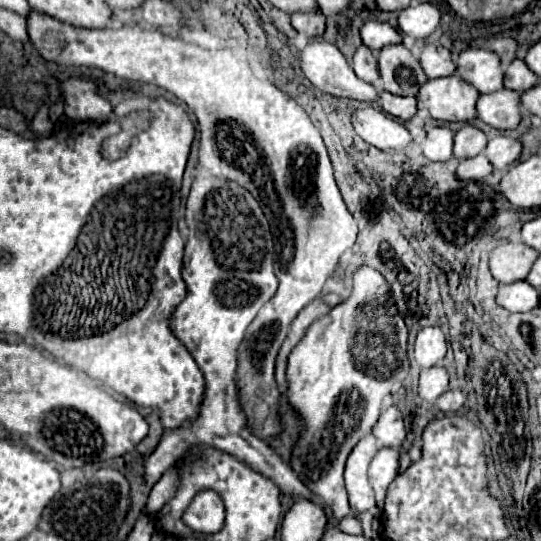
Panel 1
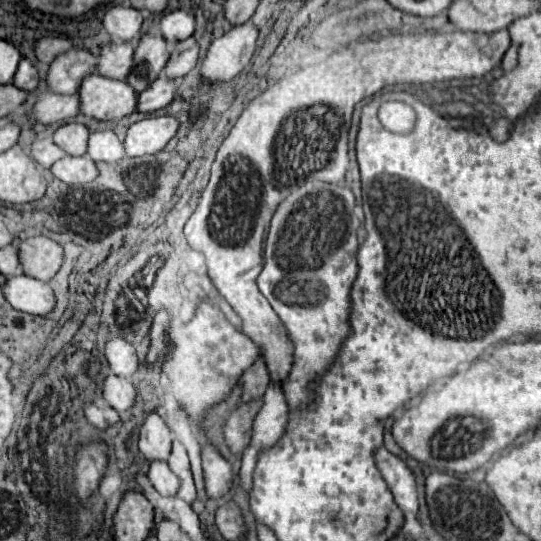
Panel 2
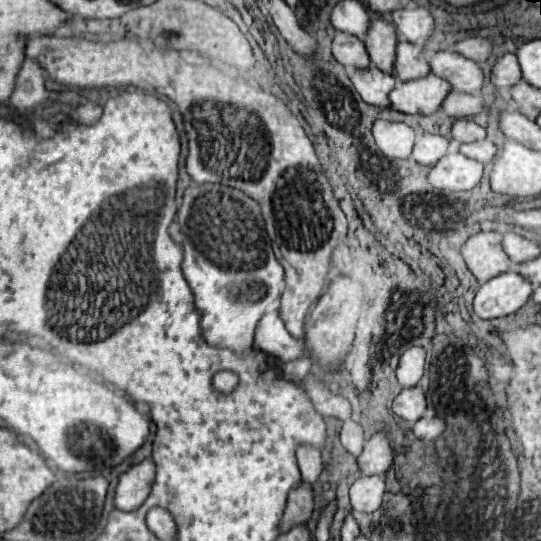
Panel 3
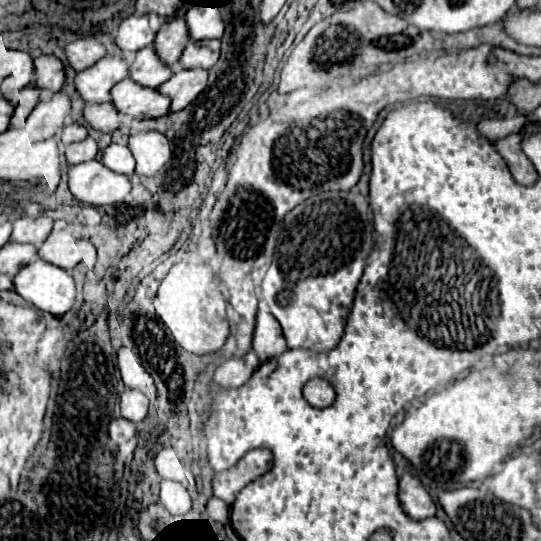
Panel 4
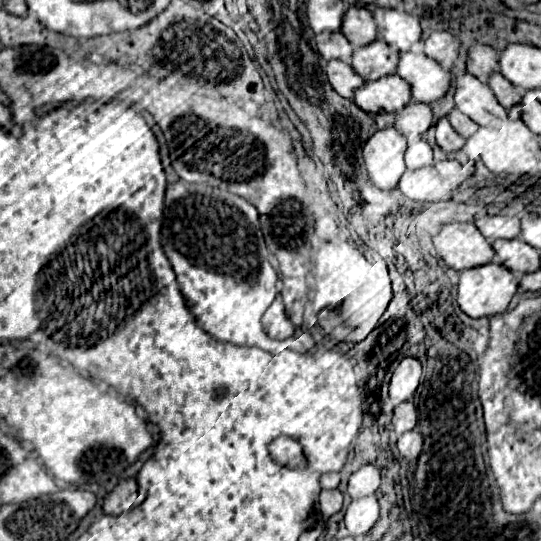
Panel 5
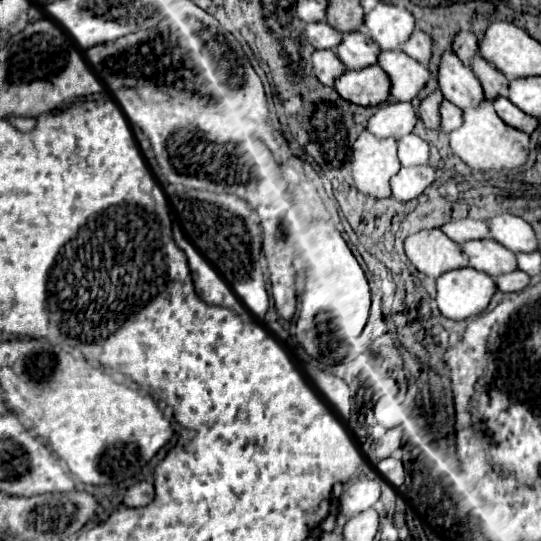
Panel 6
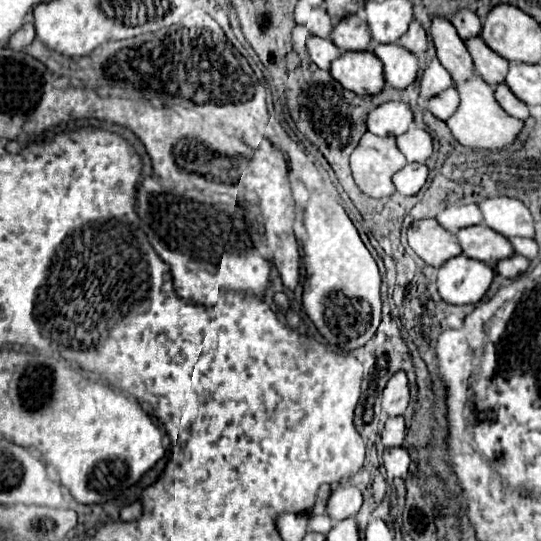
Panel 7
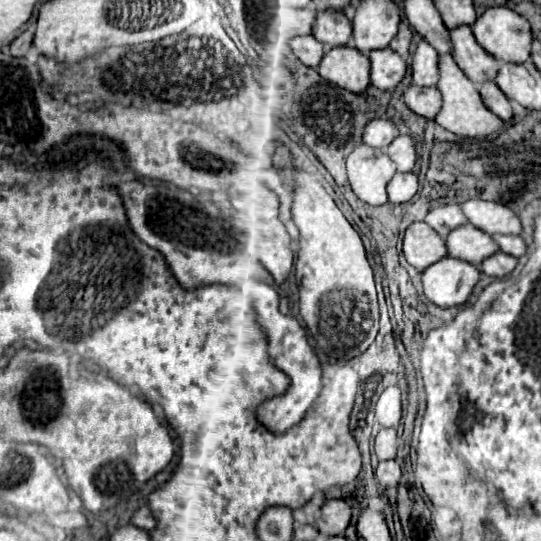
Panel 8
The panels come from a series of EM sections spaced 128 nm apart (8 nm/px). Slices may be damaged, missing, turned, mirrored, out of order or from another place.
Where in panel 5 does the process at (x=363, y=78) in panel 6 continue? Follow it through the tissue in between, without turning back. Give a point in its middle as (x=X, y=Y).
(x=389, y=94)

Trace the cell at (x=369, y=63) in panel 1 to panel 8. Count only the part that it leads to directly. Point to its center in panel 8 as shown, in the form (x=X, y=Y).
(x=293, y=23)

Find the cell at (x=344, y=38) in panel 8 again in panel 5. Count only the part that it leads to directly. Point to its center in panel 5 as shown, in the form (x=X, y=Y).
(x=372, y=62)

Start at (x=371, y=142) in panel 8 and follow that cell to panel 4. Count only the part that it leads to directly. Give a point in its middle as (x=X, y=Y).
(x=105, y=118)

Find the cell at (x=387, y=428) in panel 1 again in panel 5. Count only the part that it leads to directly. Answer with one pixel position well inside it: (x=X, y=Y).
(x=364, y=483)

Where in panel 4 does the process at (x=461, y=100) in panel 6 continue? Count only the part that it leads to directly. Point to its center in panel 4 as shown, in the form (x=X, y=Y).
(x=47, y=118)

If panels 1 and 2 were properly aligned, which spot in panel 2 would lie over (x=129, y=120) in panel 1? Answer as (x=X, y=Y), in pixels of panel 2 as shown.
(x=411, y=120)

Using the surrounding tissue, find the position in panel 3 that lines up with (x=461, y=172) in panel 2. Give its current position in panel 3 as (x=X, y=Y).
(x=79, y=172)

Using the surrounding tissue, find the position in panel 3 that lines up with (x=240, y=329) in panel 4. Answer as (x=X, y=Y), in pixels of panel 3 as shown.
(x=304, y=321)

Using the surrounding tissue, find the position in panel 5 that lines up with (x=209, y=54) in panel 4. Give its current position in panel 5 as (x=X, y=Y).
(x=330, y=51)

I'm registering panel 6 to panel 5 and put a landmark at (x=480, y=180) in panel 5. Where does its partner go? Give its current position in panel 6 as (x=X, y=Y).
(x=467, y=186)

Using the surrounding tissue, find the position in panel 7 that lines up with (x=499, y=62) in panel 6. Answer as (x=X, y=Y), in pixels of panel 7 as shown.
(x=508, y=53)

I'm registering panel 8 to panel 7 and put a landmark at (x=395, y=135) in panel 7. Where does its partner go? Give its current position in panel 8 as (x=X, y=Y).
(x=394, y=139)

